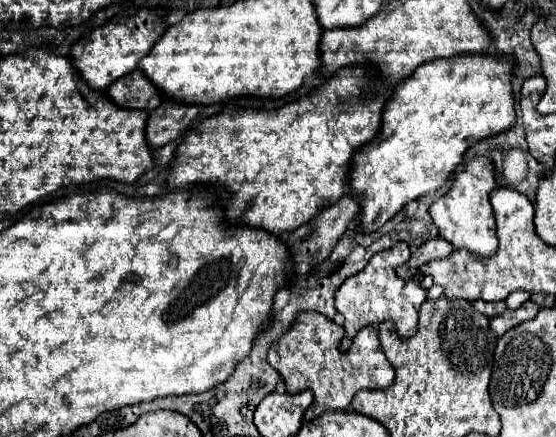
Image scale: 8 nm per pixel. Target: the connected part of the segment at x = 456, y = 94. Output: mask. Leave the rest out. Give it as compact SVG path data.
M457 55L455 59L435 59L435 63L423 63L411 79L405 79L399 87L395 87L383 109L381 133L353 157L349 187L351 193L359 197L359 219L365 233L383 227L409 201L443 187L449 175L463 163L469 147L481 139L509 131L515 125L515 97L511 95L515 67L517 59L511 55Z

